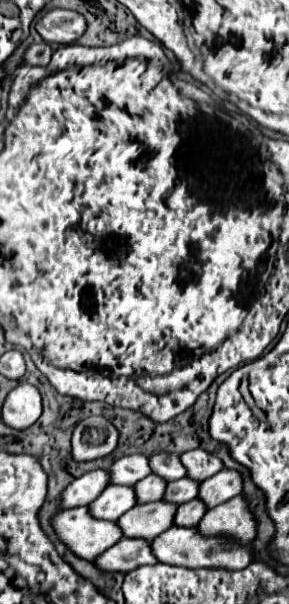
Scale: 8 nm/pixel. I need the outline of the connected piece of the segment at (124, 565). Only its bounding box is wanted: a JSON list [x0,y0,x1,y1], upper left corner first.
[96,538,156,572]

